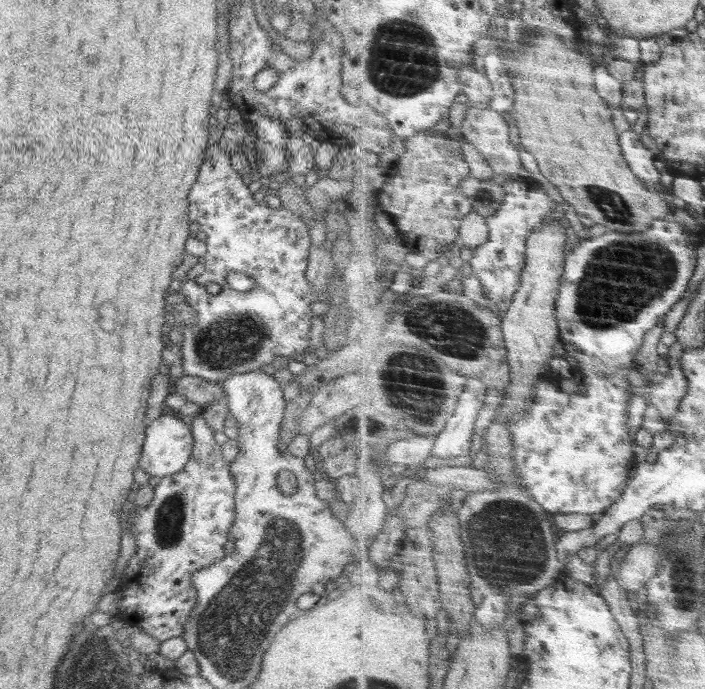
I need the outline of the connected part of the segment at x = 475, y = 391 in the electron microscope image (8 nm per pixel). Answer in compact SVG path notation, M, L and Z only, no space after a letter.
M474 377L469 380L468 390L464 392L459 402L459 408L454 418L448 422L446 429L437 437L436 446L431 456L438 458L458 458L470 454L474 448L474 426L480 418L480 412L488 398L488 384Z

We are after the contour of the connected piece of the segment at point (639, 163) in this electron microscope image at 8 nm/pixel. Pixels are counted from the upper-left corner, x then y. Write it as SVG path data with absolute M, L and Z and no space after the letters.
M632 128L622 134L623 151L632 170L654 188L662 188L661 173L656 168L658 159L656 152L652 152L644 142L642 135Z

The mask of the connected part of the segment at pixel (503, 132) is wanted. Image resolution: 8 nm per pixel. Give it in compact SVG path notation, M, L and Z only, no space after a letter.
M470 104L462 124L462 137L484 153L496 174L525 175L520 150L510 138L510 124L504 114L485 106L478 108Z

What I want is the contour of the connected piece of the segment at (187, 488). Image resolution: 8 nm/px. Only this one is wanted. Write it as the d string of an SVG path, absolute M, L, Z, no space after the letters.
M200 409L195 418L190 426L194 446L192 446L192 454L186 466L180 472L161 478L160 483L154 487L154 497L150 504L137 507L129 516L130 526L132 526L131 534L136 539L136 552L124 568L124 575L129 577L129 580L126 580L124 586L118 587L120 612L117 618L126 626L140 627L160 642L180 636L184 632L184 625L197 605L198 593L190 578L196 570L202 570L224 559L226 556L224 546L228 542L227 535L235 520L236 485L224 448L216 443L214 431L202 418Z

